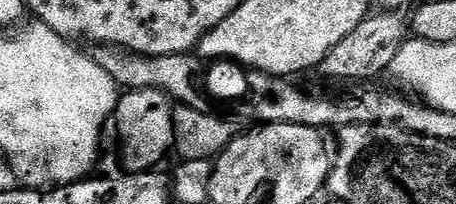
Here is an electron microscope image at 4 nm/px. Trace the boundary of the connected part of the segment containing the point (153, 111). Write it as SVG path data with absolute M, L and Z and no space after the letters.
M137 89L127 91L115 107L113 127L119 134L119 147L123 150L123 168L128 175L151 173L171 151L176 142L176 129L172 117L171 96L157 89Z

